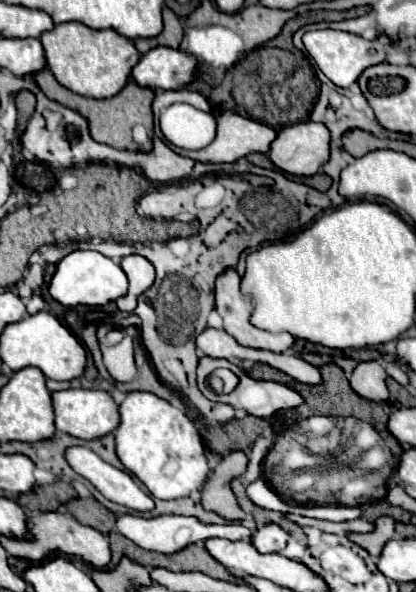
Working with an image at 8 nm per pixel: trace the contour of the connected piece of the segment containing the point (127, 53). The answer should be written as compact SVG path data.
M59 23L53 31L43 33L39 39L45 49L47 67L55 79L69 91L83 97L103 99L117 95L125 87L133 65L139 61L133 41L125 39L113 29L97 31L83 23Z

